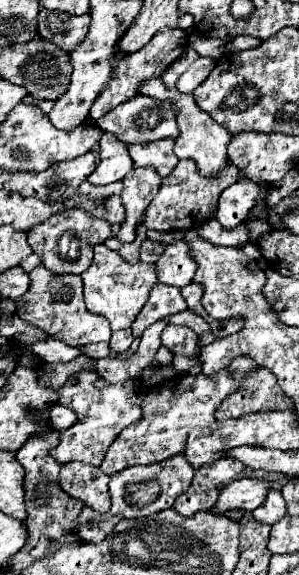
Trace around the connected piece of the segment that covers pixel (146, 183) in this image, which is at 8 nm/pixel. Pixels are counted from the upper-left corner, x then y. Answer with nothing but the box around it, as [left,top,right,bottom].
[117,167,161,243]

